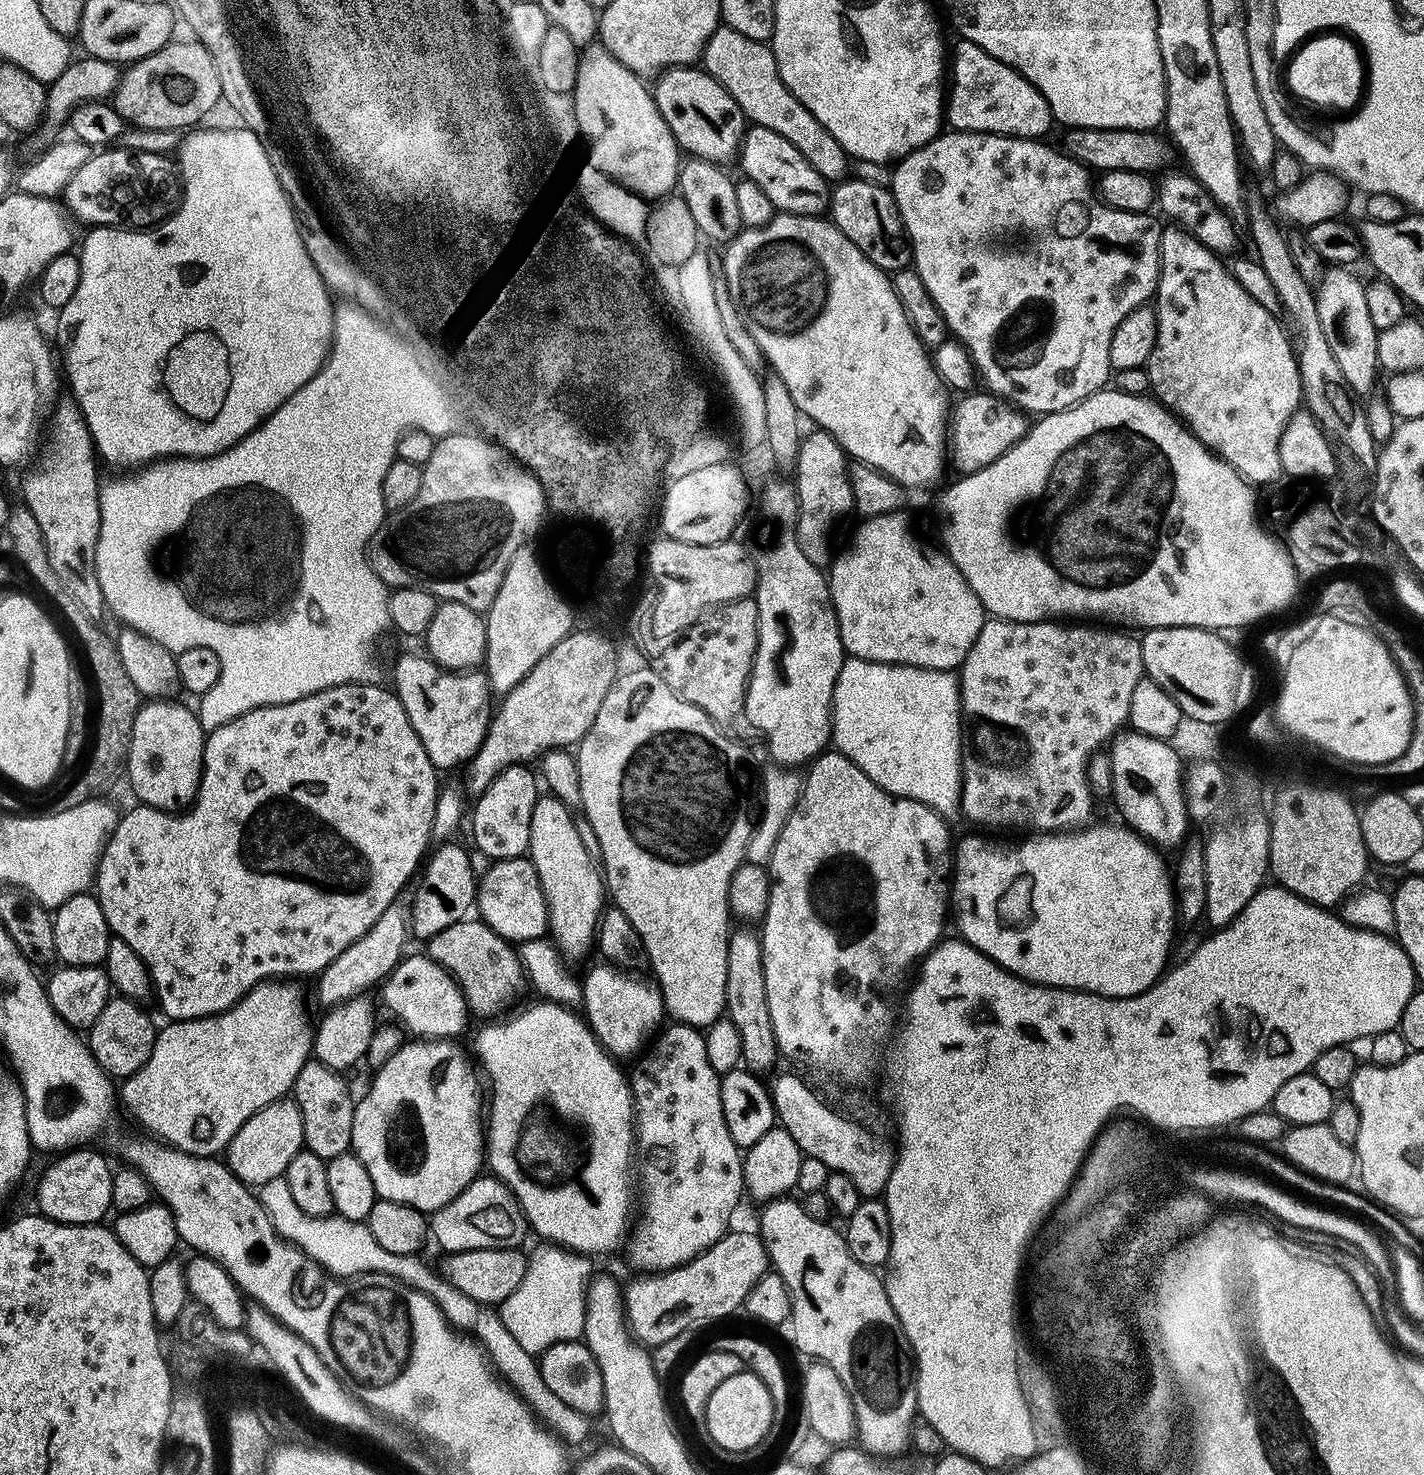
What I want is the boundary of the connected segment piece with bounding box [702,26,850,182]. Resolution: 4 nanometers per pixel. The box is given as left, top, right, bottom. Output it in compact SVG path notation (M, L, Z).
M721 26L708 39L708 45L704 48L702 57L702 67L732 95L734 102L738 102L738 106L744 111L745 117L753 125L766 127L767 130L772 130L775 134L780 134L782 138L786 138L787 142L793 143L801 151L801 154L808 159L810 166L828 182L840 182L849 175L849 173L847 174L848 163L850 163L848 153L834 138L834 134L830 134L830 130L826 130L826 126L822 126L822 122L818 122L818 118L814 118L814 114L810 114L810 110L806 110L806 106L802 106L799 98L782 82L780 72L776 68L774 54L765 41L746 38L746 34L738 34L738 30Z

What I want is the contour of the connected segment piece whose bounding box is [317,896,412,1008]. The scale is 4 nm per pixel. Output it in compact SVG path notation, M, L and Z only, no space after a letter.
M402 896L396 897L362 938L348 946L330 966L319 973L318 1000L324 1005L322 1007L335 1007L369 991L368 988L387 979L389 973L398 965L405 951L403 948L406 938L408 939L412 917L411 907L407 899L406 902L404 899Z

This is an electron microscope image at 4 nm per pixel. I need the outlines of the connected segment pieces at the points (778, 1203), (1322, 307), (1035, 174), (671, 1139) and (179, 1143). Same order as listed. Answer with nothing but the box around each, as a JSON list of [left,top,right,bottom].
[[758,1198,918,1457],[1315,265,1378,395],[890,131,1160,416],[626,1022,745,1274],[118,978,314,1157]]

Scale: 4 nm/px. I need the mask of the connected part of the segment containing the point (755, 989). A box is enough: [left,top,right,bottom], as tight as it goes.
[726,931,778,1074]

